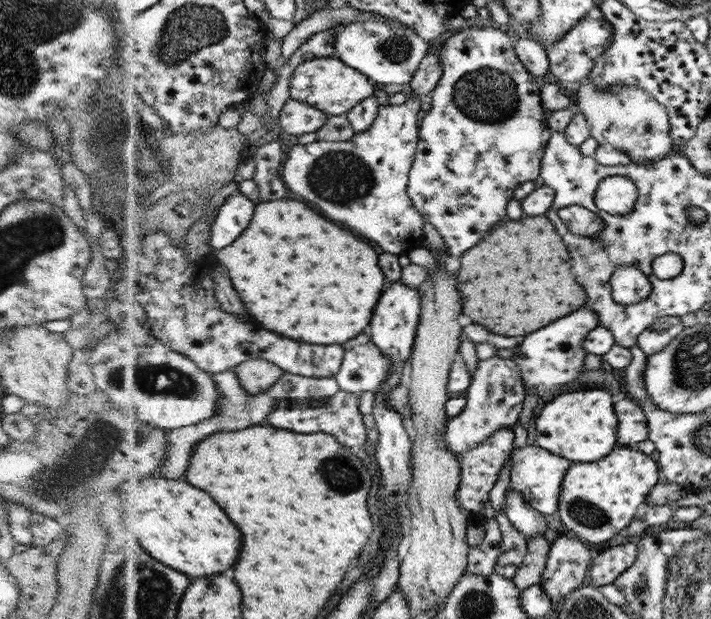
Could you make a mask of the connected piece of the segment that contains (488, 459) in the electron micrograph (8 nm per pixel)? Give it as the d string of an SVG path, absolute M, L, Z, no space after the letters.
M507 426L483 440L476 448L467 450L460 457L461 482L457 490L457 498L460 501L460 507L464 510L465 516L468 517L468 522L481 524L484 527L482 507L485 507L485 504L488 503L486 502L488 500L488 492L496 484L500 468L503 468L504 463L512 458L513 446L514 432L508 430Z

